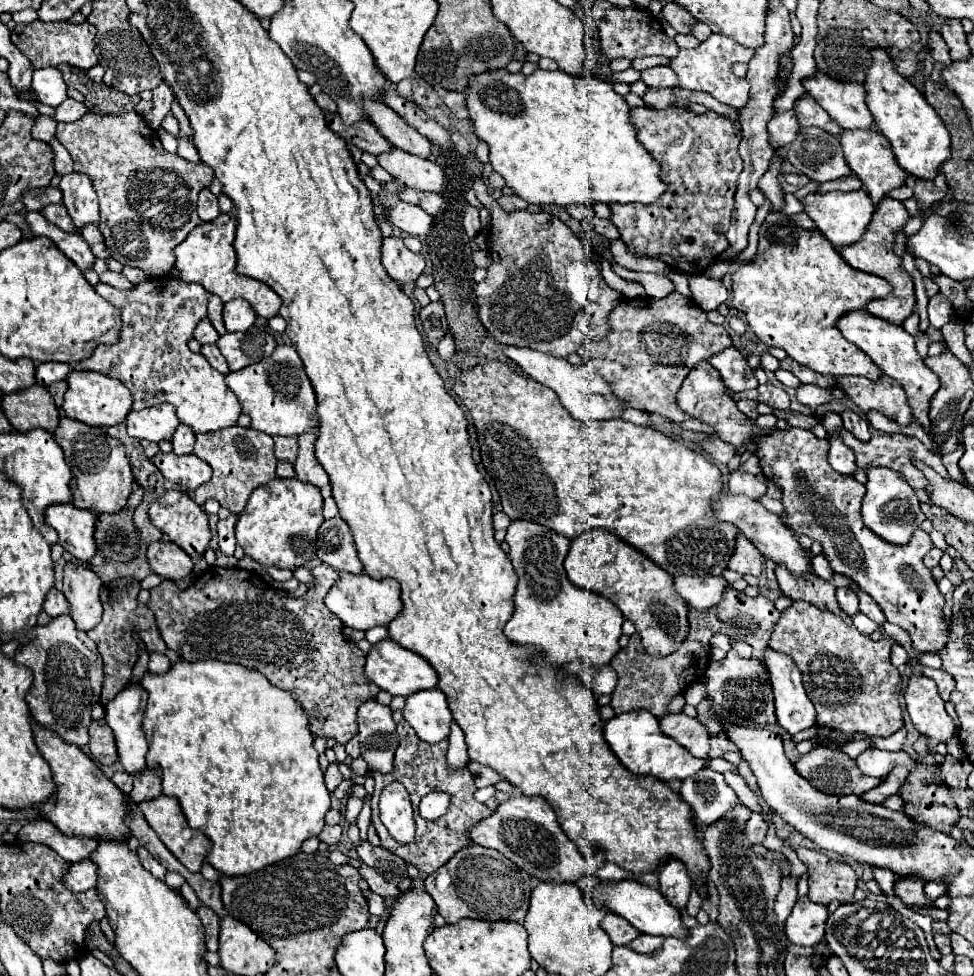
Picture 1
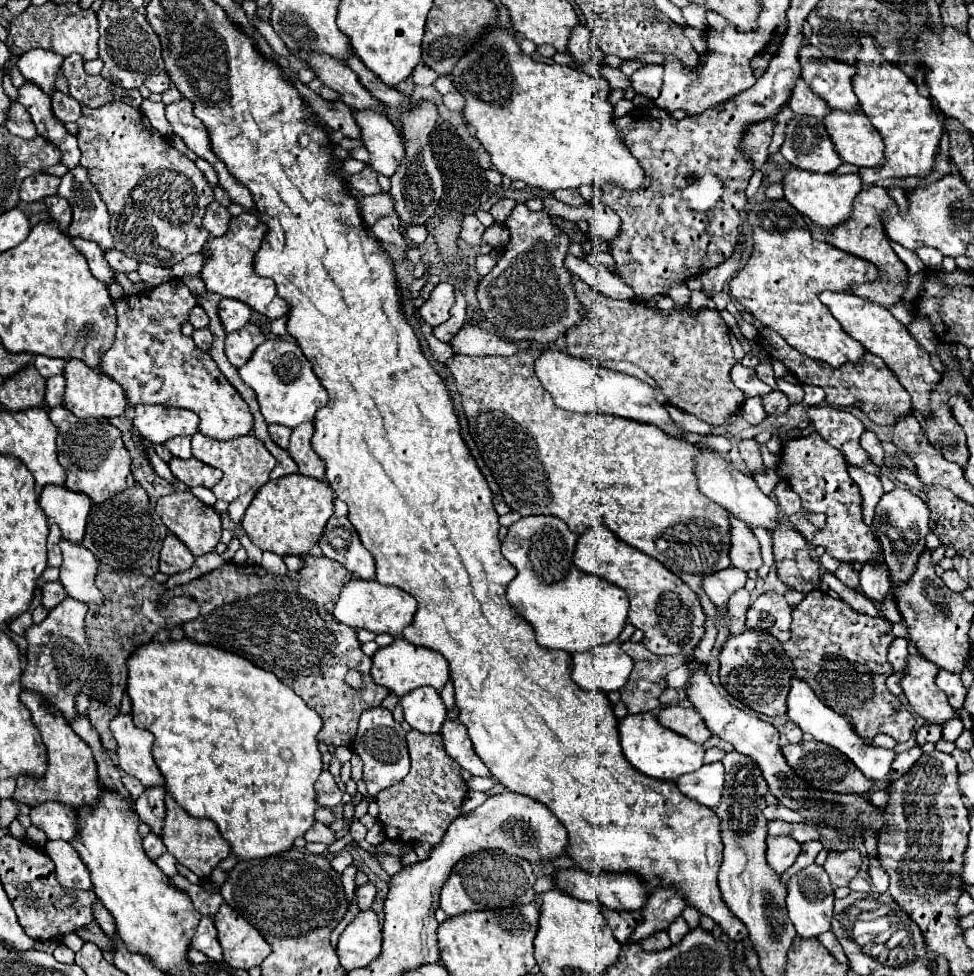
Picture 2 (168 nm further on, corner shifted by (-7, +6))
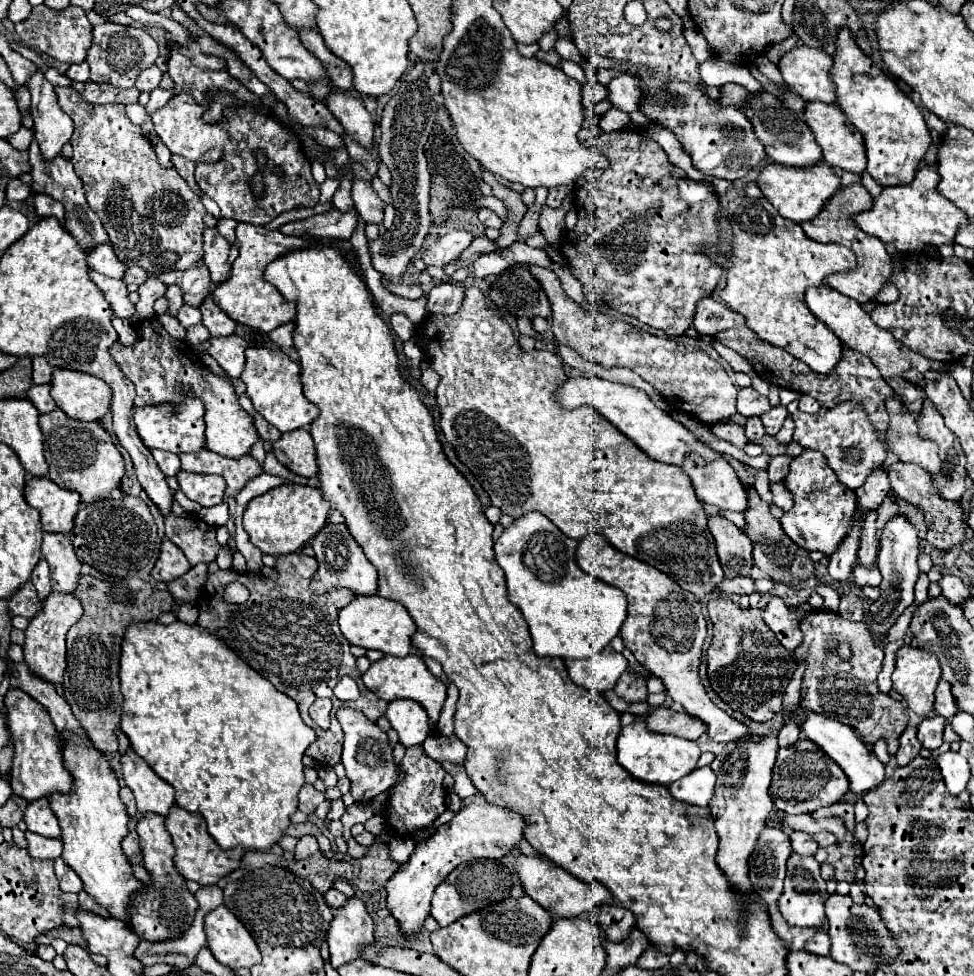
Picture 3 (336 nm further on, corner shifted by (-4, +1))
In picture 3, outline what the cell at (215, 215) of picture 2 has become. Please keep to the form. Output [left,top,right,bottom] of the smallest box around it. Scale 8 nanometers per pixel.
[203,227,231,283]

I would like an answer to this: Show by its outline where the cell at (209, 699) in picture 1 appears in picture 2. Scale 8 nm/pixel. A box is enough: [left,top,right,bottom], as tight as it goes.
[128,638,322,860]

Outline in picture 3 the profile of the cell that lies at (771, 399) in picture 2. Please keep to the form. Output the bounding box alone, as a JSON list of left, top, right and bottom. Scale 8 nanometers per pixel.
[761,405,789,435]

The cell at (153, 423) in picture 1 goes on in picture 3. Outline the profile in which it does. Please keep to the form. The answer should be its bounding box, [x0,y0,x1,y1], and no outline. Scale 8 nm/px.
[133,397,205,453]

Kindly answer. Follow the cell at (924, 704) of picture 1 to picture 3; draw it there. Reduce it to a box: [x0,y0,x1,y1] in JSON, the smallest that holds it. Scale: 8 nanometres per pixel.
[891,645,941,715]

